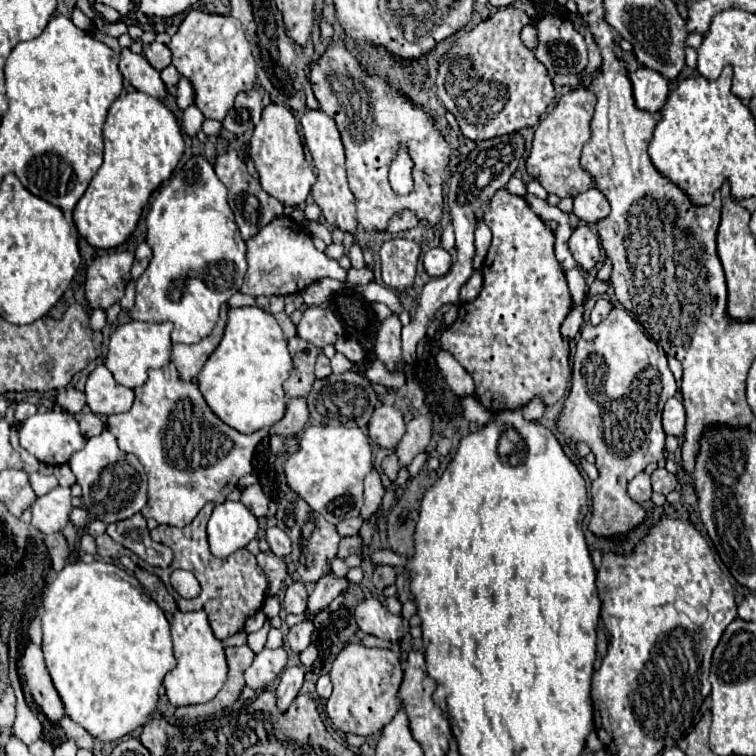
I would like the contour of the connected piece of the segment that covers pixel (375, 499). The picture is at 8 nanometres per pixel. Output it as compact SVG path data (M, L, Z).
M372 468L370 474L366 476L364 480L364 506L360 510L360 516L366 520L370 518L378 506L380 506L380 500L384 496L384 484L382 484L382 476L378 472L378 468Z

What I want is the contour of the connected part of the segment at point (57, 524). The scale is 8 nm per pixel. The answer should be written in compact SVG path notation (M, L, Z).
M56 486L48 494L36 498L32 506L32 526L38 528L42 534L54 534L64 530L72 512L70 500L70 488L62 486Z

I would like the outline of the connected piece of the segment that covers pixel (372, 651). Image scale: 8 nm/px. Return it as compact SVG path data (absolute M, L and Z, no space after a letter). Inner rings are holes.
M348 644L334 660L330 680L334 684L334 690L328 698L326 714L330 716L336 730L344 734L372 736L380 732L402 706L402 700L398 698L402 684L402 666L392 650Z

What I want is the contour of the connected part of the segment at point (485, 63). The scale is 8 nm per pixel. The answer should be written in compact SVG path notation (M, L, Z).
M506 6L472 30L460 30L454 46L438 68L438 98L454 114L468 140L490 140L534 126L554 102L556 92L548 70L522 44L520 32L530 24L526 12Z

